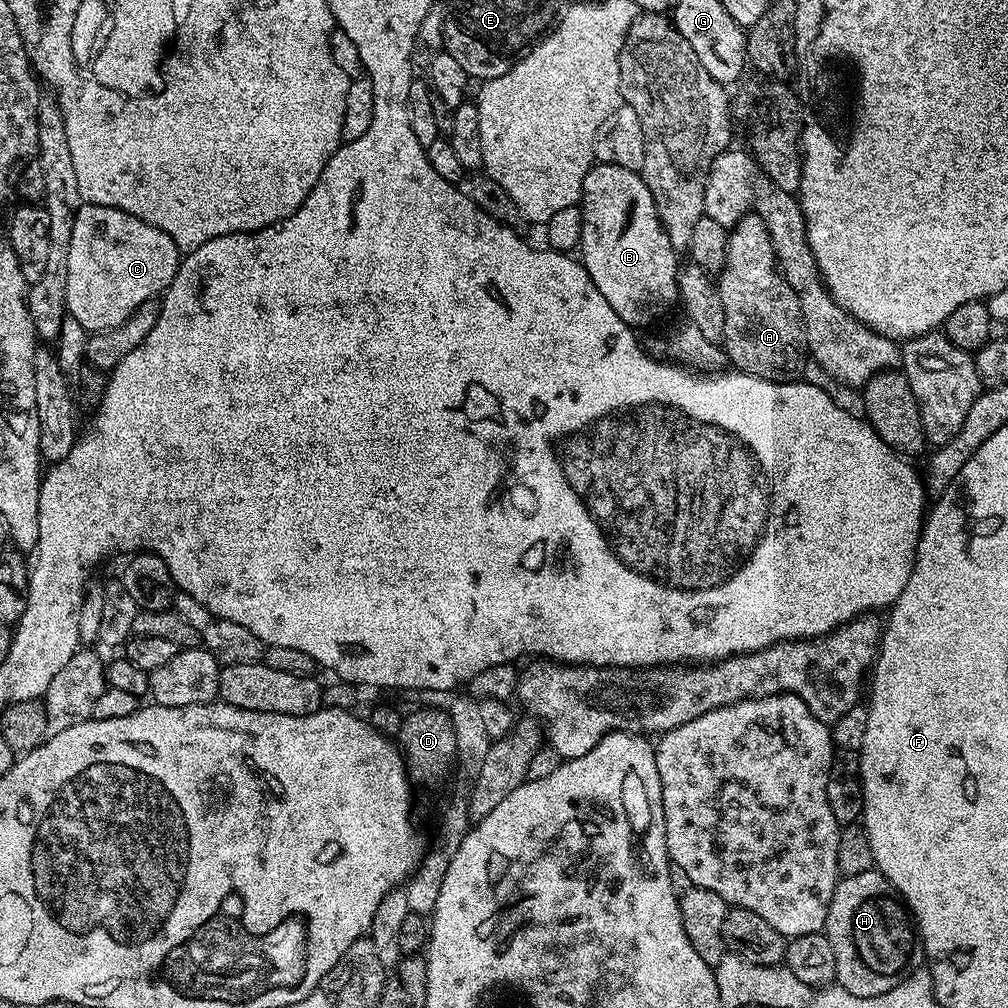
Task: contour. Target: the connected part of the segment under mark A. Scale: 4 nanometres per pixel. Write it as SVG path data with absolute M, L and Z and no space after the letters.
M749 214L741 217L728 233L728 245L724 266L718 273L718 287L722 298L722 314L726 314L722 352L732 359L731 367L741 372L765 378L779 377L779 372L788 372L802 355L804 326L799 296L787 284L776 262L774 246L761 217Z

